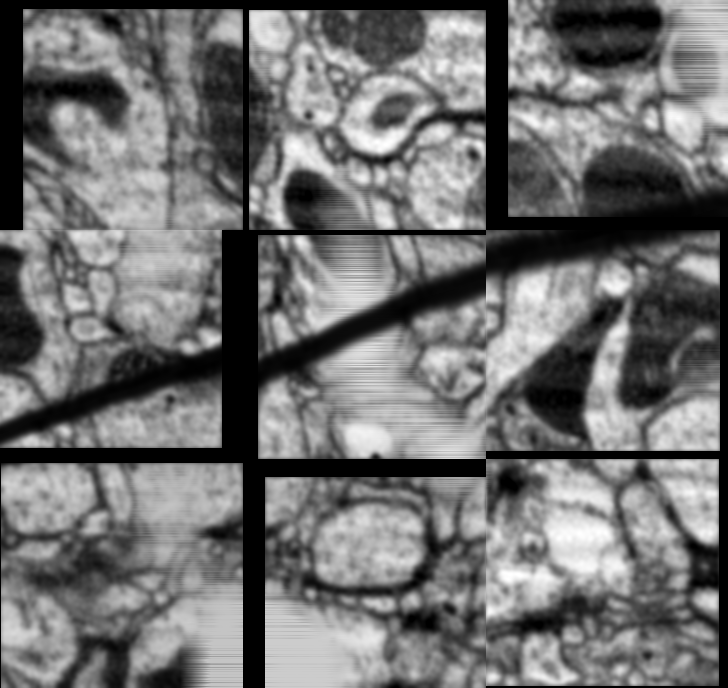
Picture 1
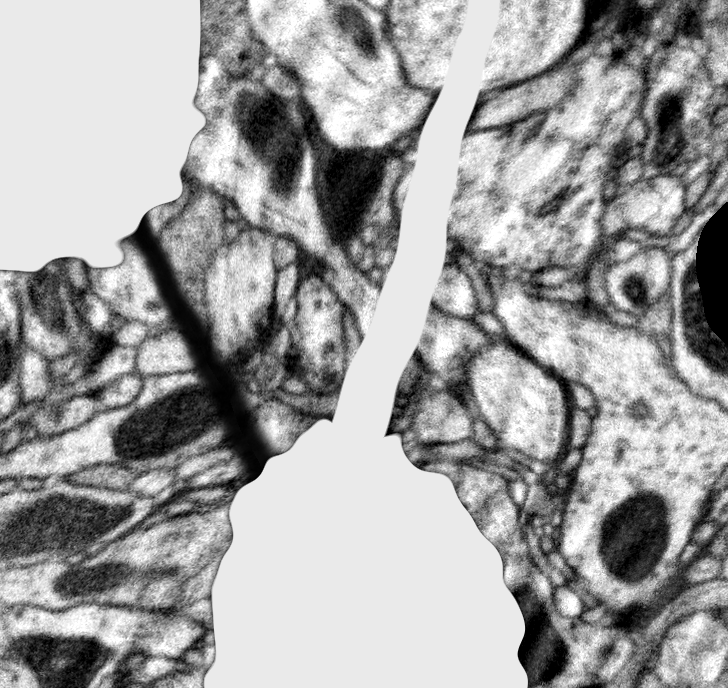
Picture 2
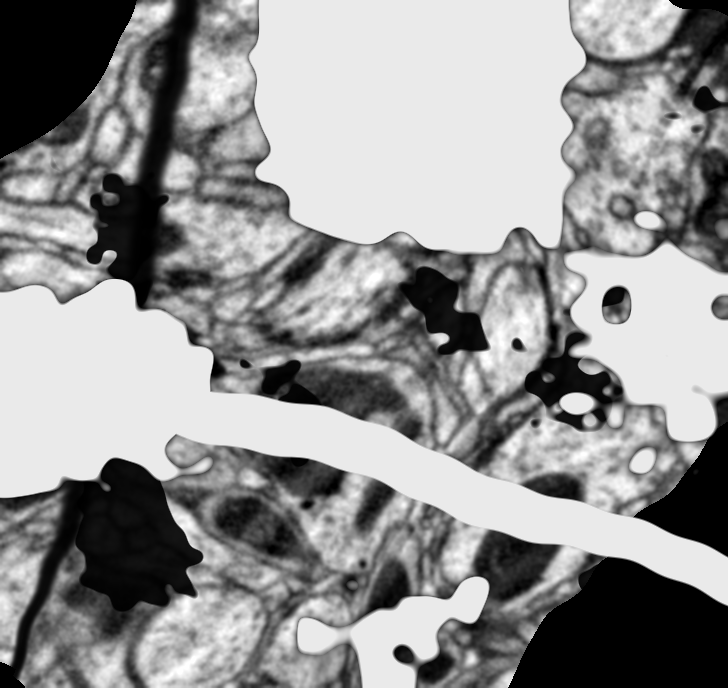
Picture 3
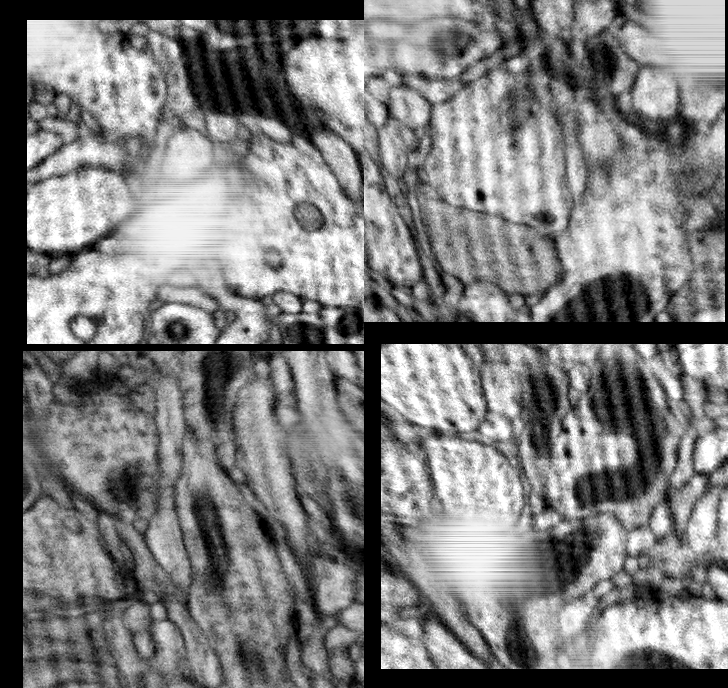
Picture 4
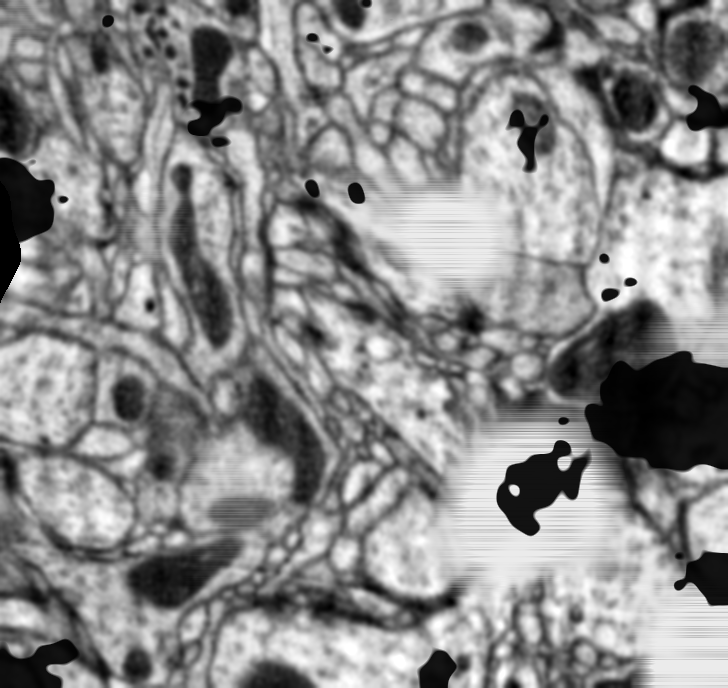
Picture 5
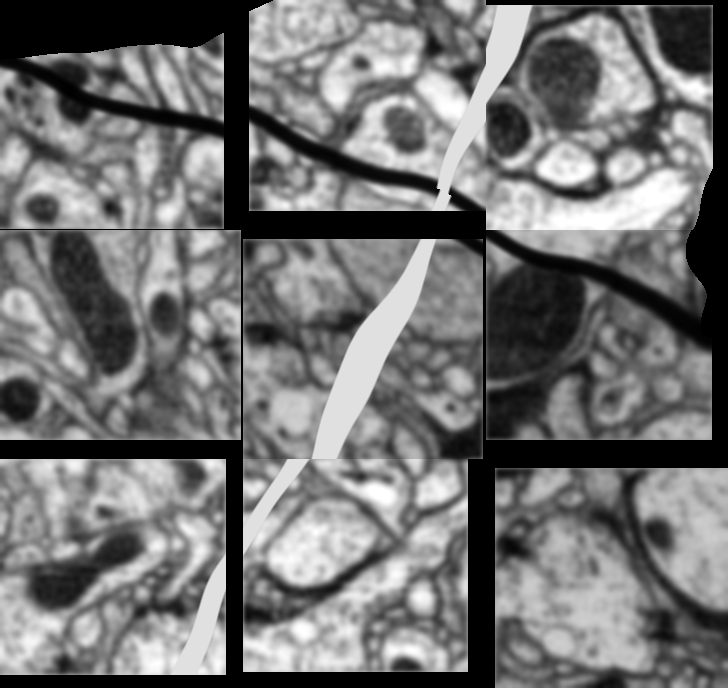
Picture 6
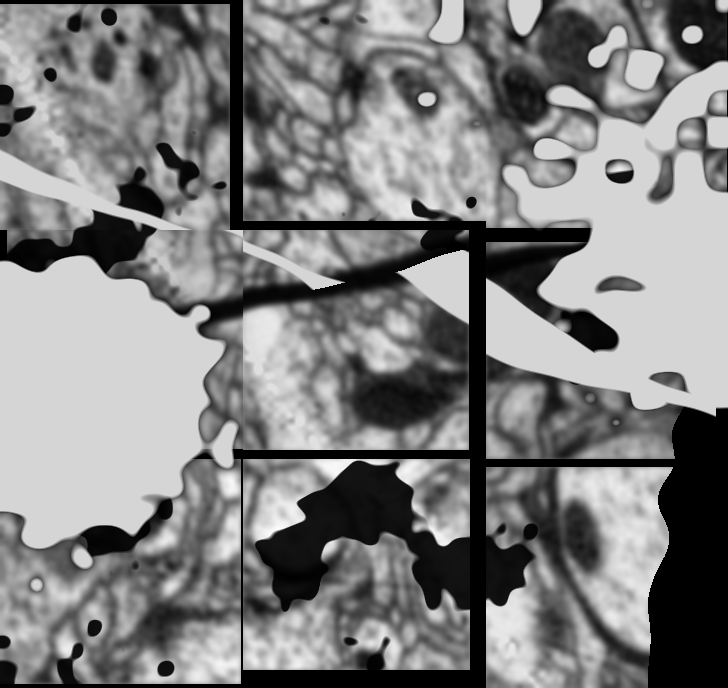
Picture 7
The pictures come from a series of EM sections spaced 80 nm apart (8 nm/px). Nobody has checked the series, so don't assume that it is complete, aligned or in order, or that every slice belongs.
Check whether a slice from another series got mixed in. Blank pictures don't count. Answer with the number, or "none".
none

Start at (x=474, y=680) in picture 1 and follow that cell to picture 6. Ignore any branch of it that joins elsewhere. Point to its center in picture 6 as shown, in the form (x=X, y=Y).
(x=412, y=660)

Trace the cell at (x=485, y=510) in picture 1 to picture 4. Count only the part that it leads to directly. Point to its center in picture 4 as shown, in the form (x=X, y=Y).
(x=189, y=154)

